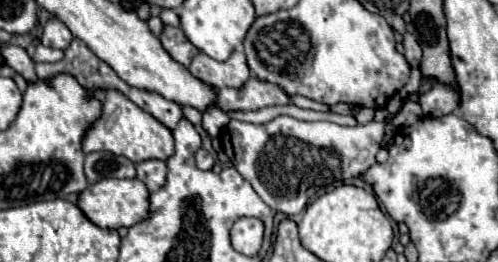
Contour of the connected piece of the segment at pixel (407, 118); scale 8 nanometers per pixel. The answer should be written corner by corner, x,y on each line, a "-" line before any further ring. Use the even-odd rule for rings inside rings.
409,99
405,105
403,105
403,109
393,117
393,125
395,127
403,127
403,125
409,125
411,121
415,121
417,117
421,117
421,107
419,107
419,103
415,101
415,99

